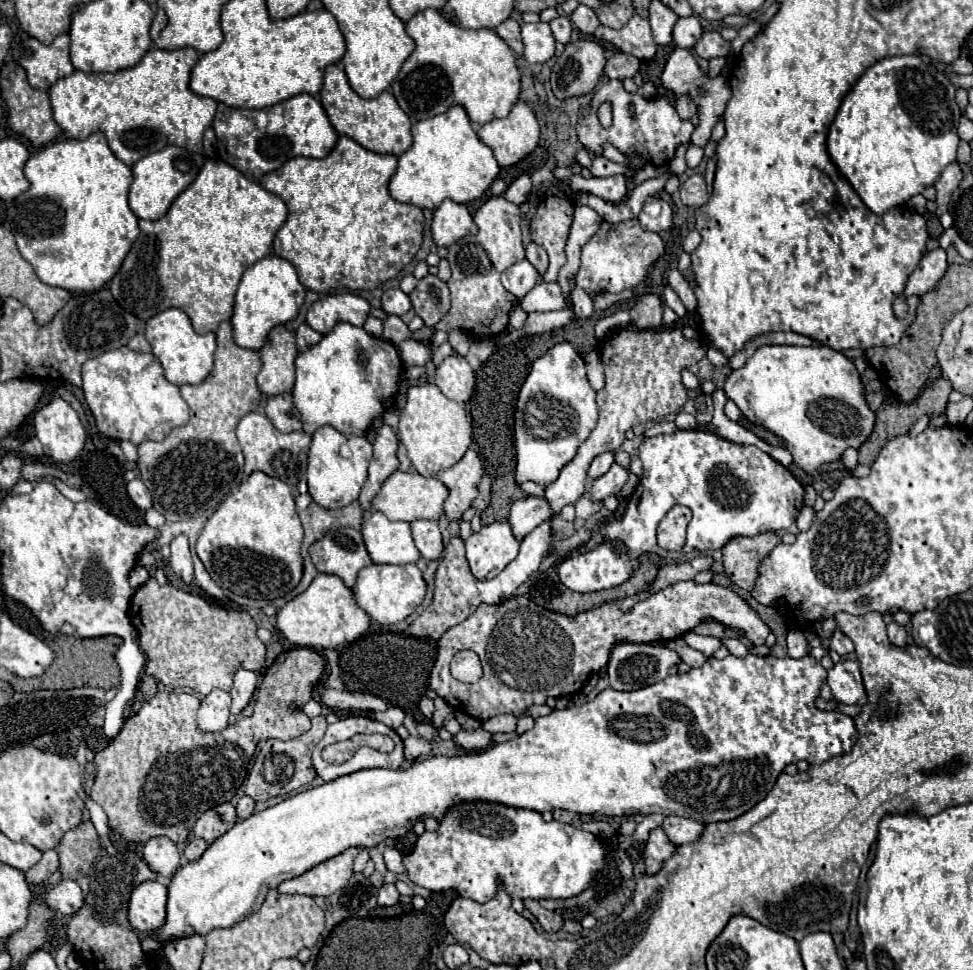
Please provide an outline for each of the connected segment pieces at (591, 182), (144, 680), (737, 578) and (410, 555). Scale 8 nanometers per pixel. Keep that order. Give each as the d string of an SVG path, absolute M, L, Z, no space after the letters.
M623 174L609 178L589 178L589 180L583 176L573 176L571 188L581 192L591 192L607 202L619 202L627 194L627 178Z
M143 675L140 682L139 688L137 688L137 696L133 702L133 710L137 712L143 702L150 700L157 692L157 682L152 676Z
M765 532L751 538L739 536L735 540L729 540L723 546L725 574L731 578L733 584L751 592L759 576L761 560L767 558L777 544L779 538L775 532Z
M371 512L363 522L363 540L367 546L367 552L375 564L407 564L417 562L421 558L421 552L417 550L411 528L407 522L393 522L381 512Z

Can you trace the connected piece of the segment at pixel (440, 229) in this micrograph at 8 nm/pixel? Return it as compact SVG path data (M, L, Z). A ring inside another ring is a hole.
M445 200L433 216L431 224L433 238L439 246L451 246L467 234L475 234L477 226L473 216L469 214L465 204L457 204L453 200Z

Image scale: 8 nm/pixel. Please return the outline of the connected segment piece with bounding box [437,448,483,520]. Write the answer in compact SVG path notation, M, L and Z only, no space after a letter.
M469 448L455 466L437 474L437 478L449 488L449 498L445 504L447 520L461 520L463 512L471 506L471 502L477 496L481 476L483 464L475 448Z

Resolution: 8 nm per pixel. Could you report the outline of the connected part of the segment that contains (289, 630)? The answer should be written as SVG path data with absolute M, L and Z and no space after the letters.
M319 574L303 594L287 602L277 614L277 628L283 632L283 636L291 644L309 648L345 646L367 634L369 626L371 618L357 606L351 588L347 588L339 576L331 574Z

